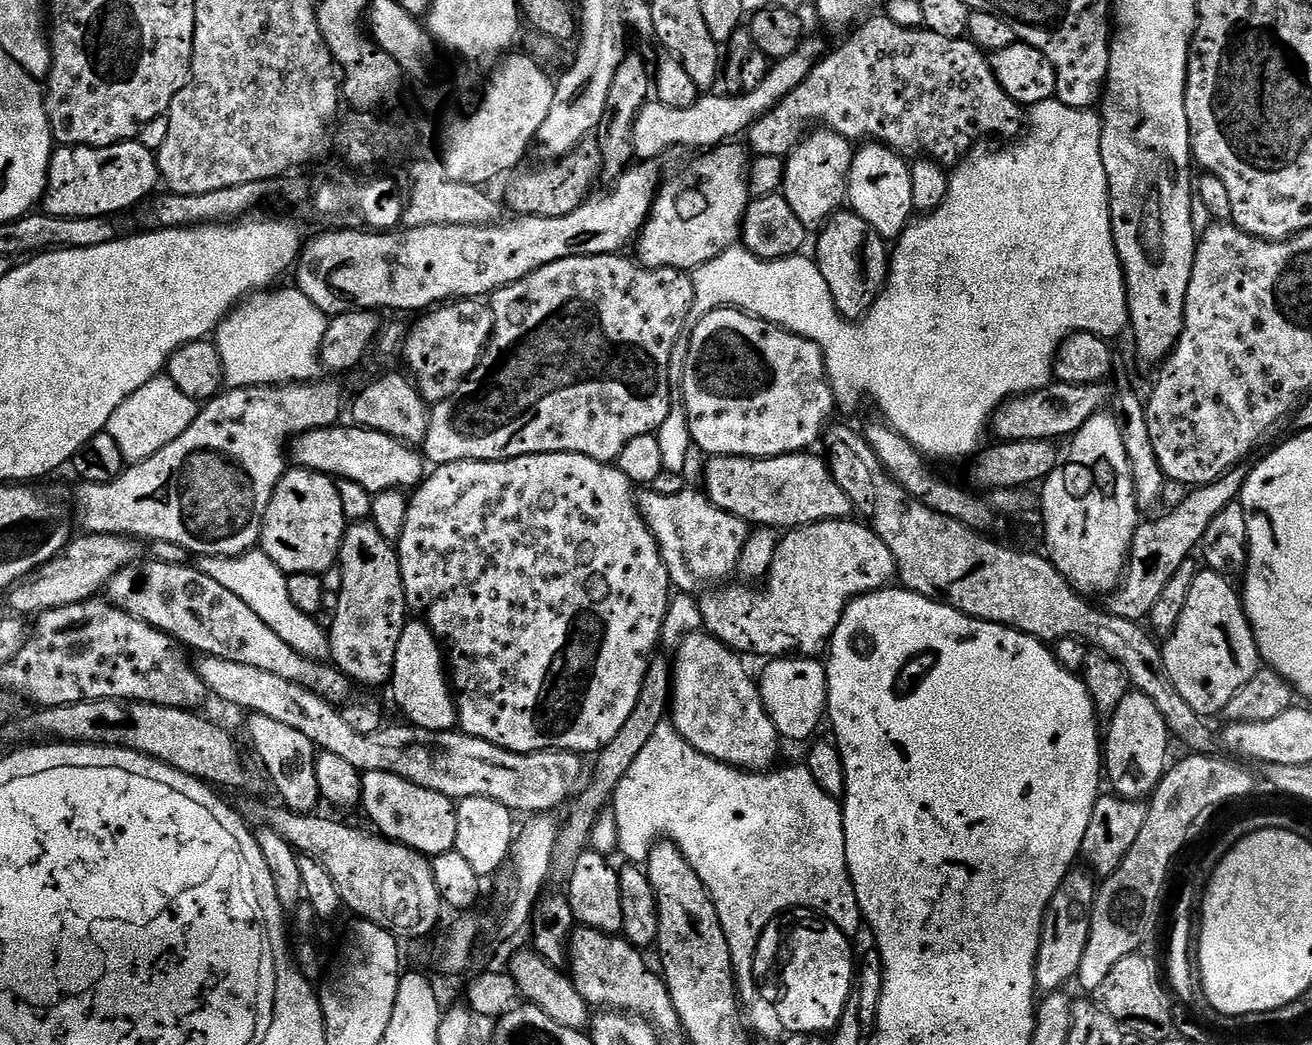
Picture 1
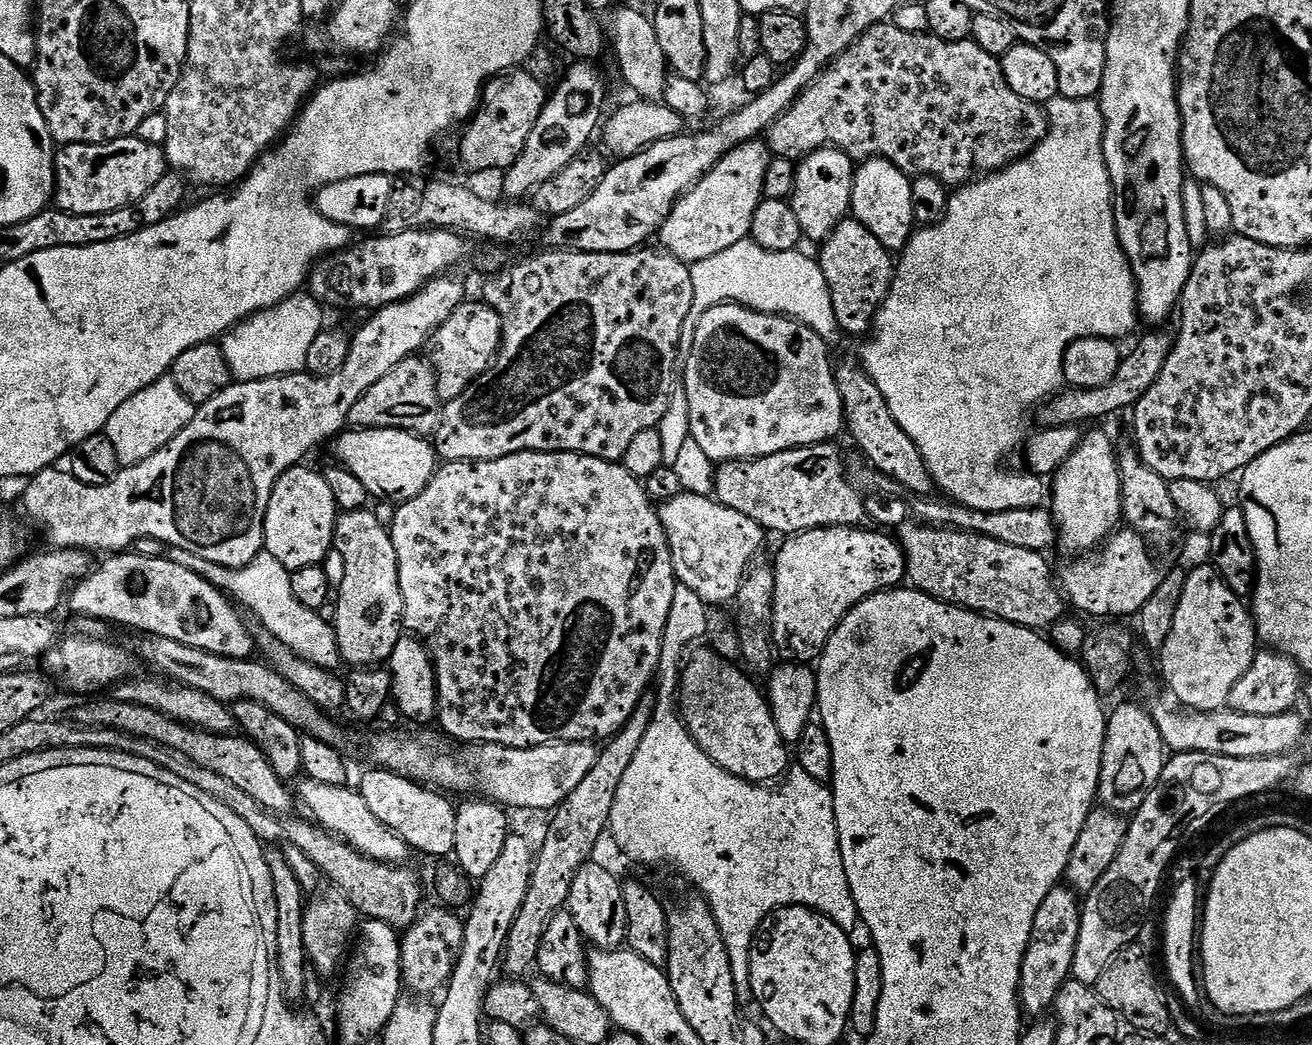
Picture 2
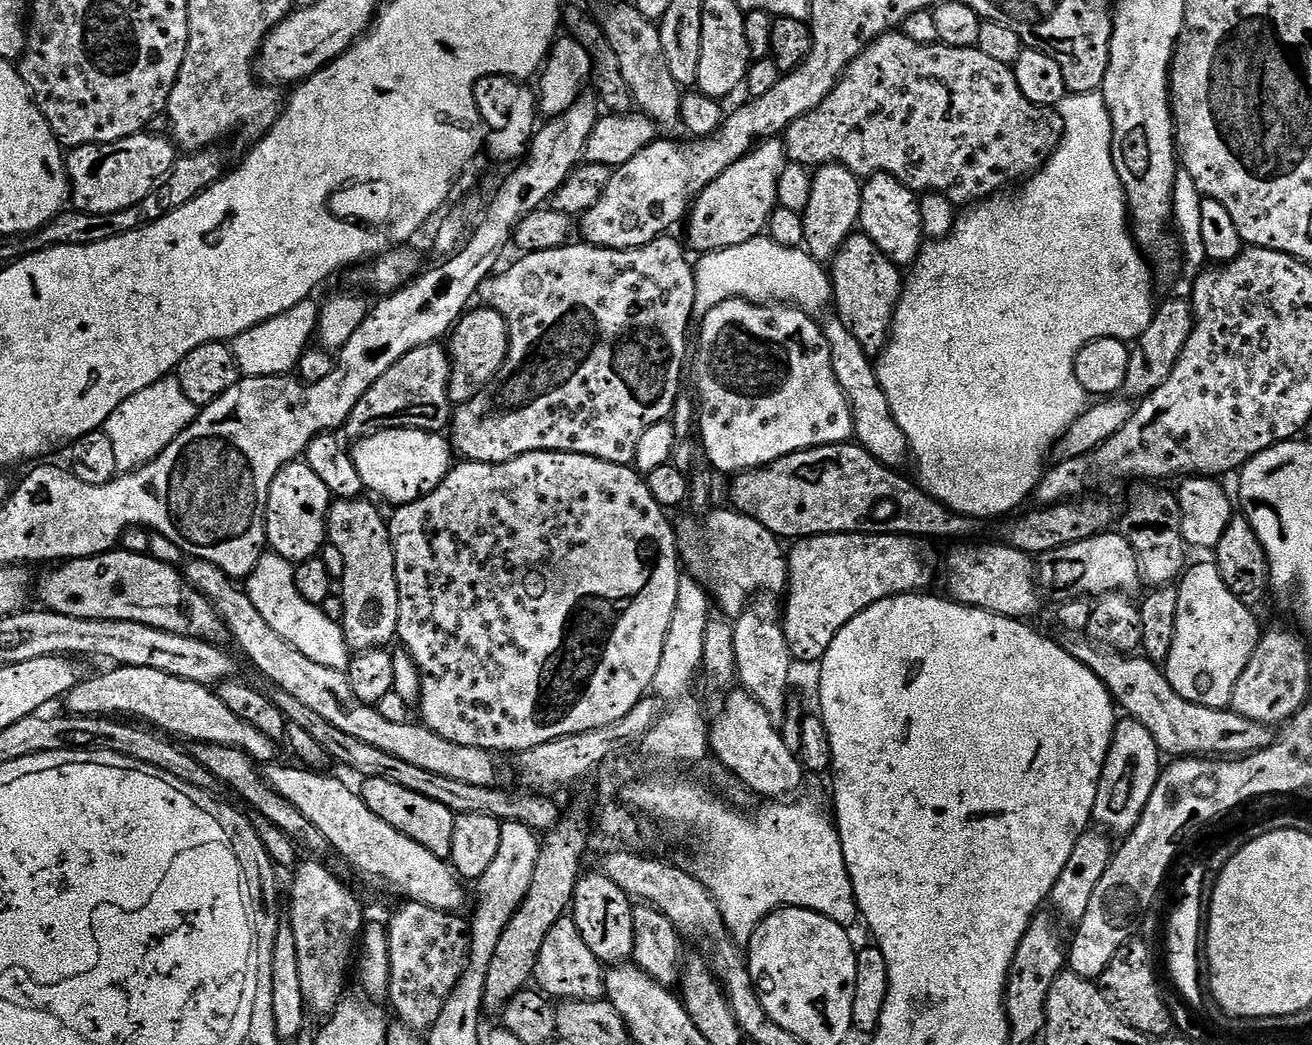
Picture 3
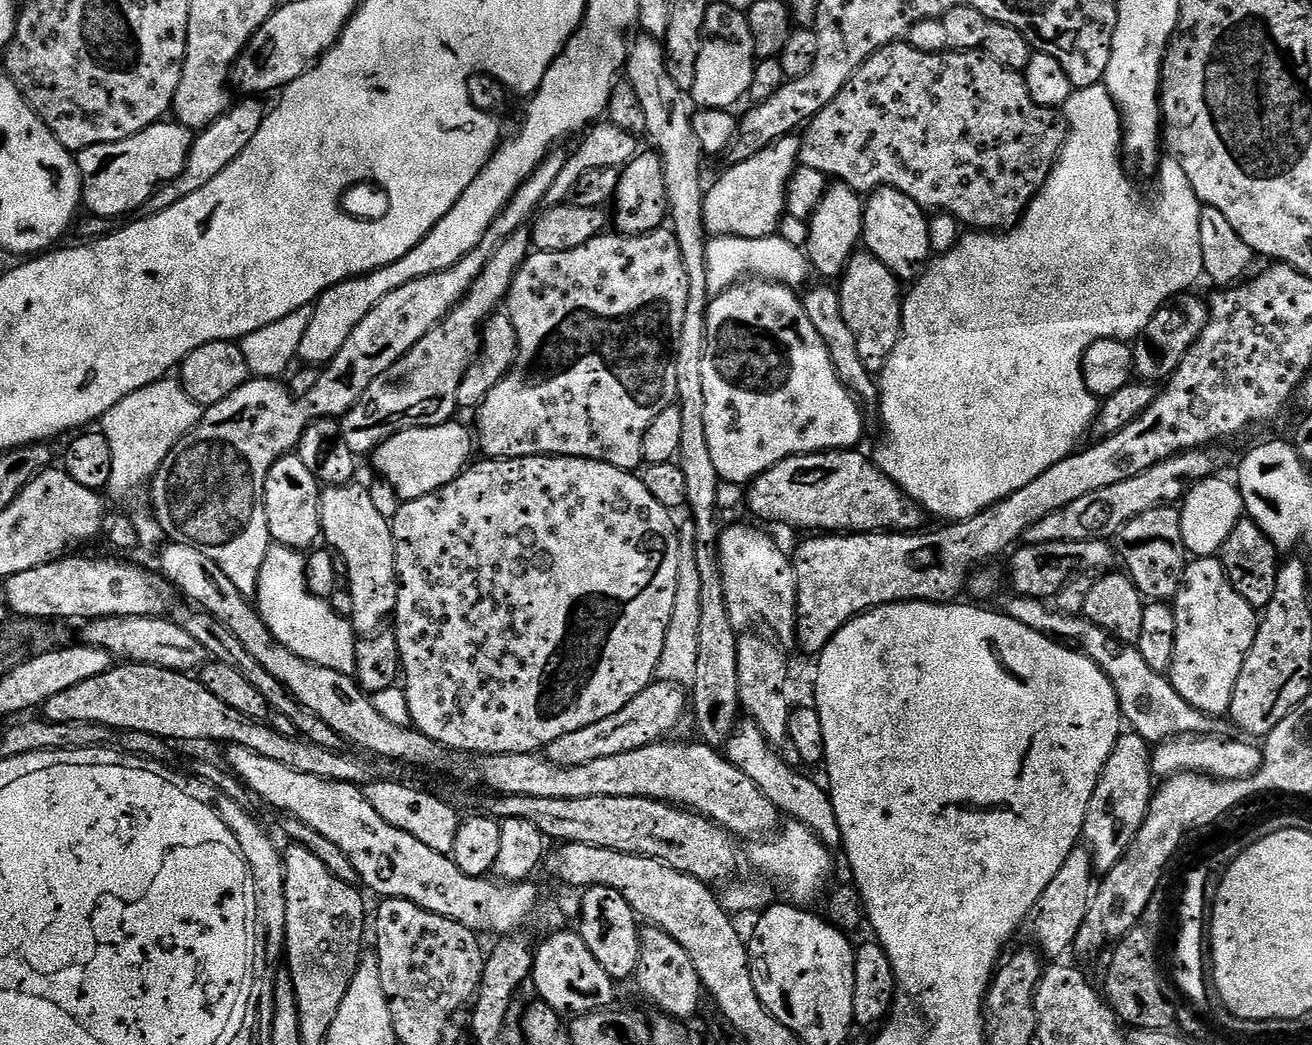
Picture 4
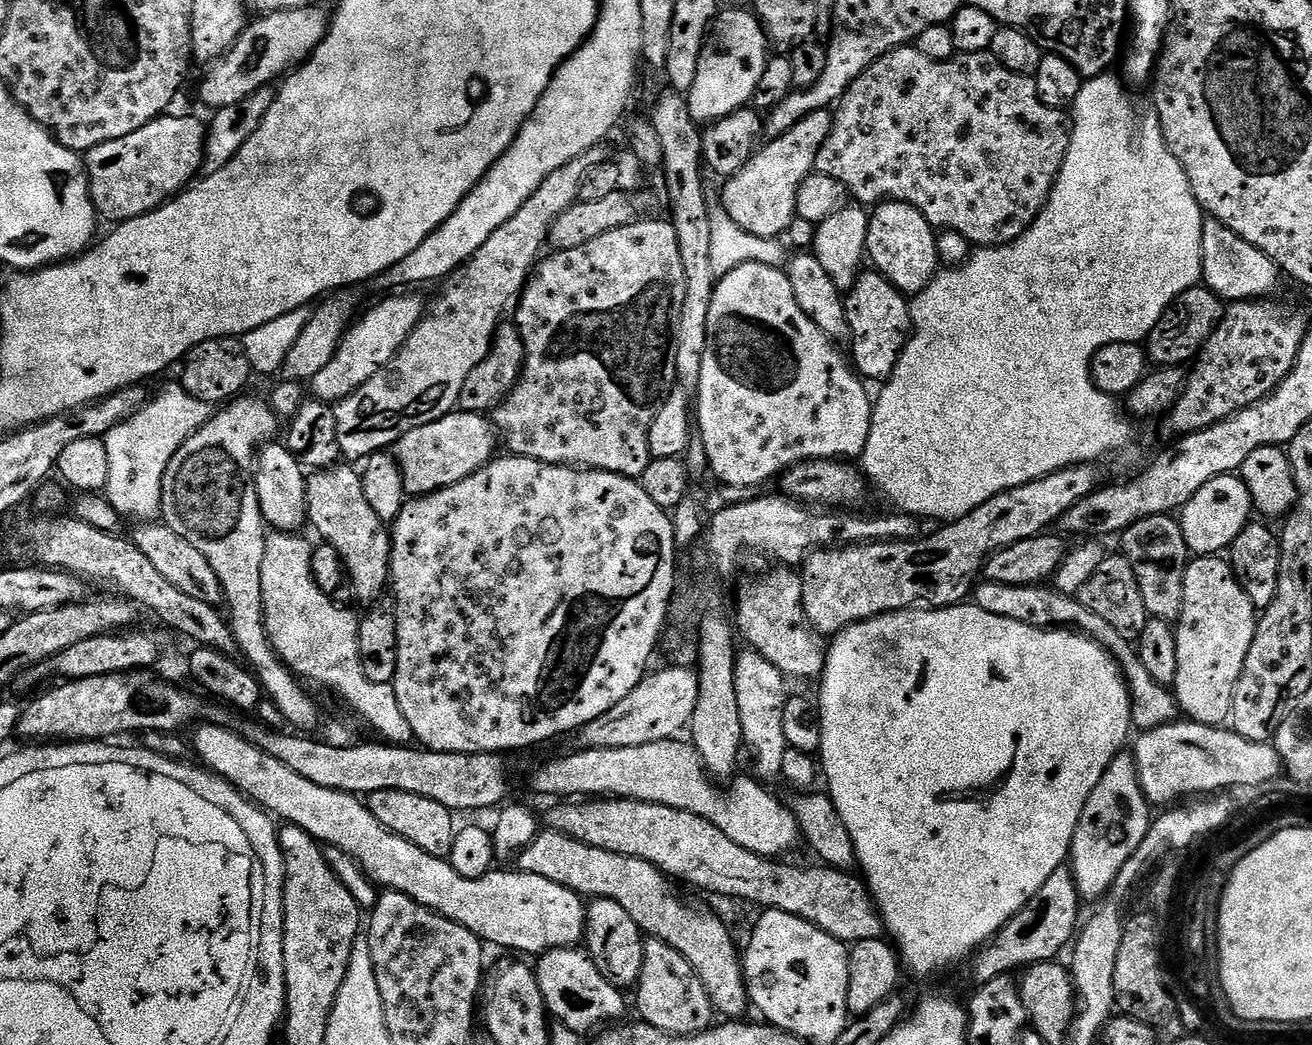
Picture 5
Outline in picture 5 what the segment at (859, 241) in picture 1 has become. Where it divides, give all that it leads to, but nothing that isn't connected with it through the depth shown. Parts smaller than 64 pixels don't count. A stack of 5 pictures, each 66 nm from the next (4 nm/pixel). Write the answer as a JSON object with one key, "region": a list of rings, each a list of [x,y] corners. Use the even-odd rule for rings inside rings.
{"region":[[[864,270],[861,271],[853,288],[847,289],[844,305],[846,322],[850,322],[852,335],[850,356],[854,361],[855,371],[868,382],[887,381],[908,345],[908,337],[912,335],[912,310],[909,297],[899,292],[880,272]]]}

